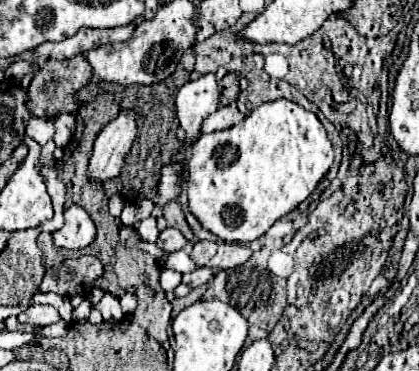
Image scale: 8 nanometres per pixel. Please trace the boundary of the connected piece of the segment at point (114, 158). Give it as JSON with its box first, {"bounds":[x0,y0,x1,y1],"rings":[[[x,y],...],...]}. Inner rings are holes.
{"bounds":[89,109,137,185],"rings":[[[123,109],[111,123],[107,123],[95,139],[93,155],[89,159],[89,179],[95,185],[117,177],[137,137],[135,109]]]}

